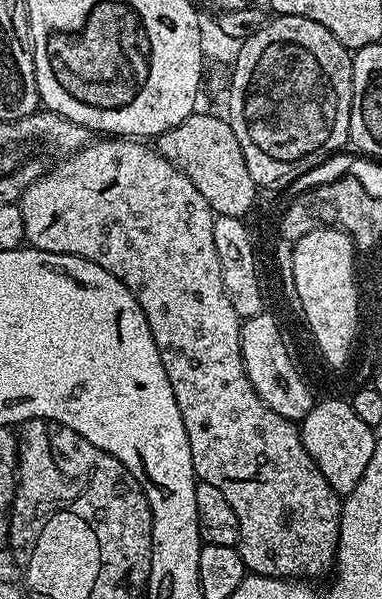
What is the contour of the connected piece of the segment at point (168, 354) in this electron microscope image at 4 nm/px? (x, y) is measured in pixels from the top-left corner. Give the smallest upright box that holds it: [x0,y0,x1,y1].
[18,137,341,580]

